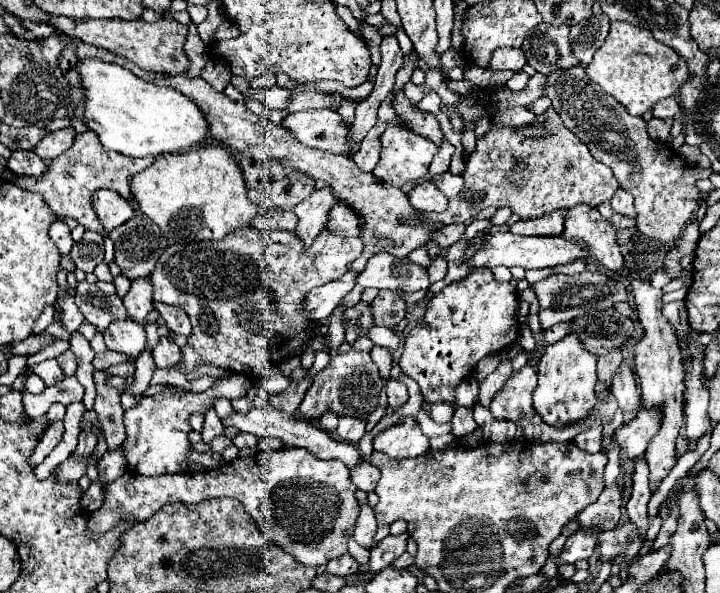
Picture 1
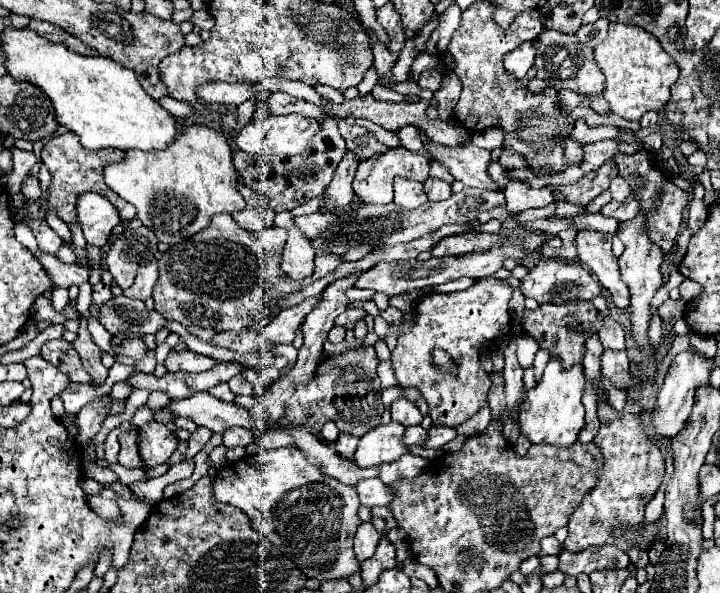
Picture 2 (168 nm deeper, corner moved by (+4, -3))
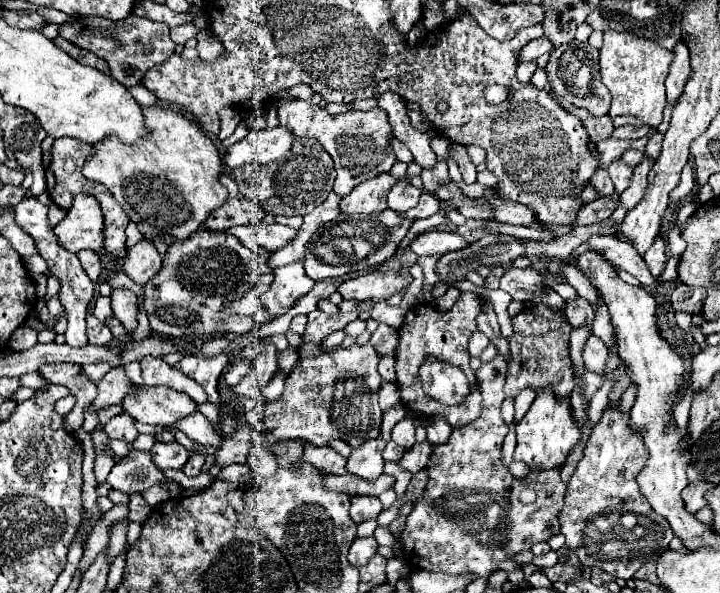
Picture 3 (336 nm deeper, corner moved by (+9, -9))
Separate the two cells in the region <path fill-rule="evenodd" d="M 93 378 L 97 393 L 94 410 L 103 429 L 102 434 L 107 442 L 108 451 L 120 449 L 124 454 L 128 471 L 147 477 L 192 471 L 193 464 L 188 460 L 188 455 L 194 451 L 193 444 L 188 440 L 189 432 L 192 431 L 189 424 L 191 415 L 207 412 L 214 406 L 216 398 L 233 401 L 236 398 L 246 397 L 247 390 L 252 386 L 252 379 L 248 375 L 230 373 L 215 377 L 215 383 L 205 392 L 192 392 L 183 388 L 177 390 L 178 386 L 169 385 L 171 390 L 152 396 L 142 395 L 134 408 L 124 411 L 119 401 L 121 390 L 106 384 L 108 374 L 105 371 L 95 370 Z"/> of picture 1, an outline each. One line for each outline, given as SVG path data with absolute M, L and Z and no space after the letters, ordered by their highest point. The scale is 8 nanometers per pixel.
M95 370L93 378L97 393L94 410L103 429L102 434L107 442L108 451L120 449L126 437L124 409L119 401L121 390L106 384L108 374L105 371Z
M239 373L215 377L214 382L205 392L192 392L183 388L177 390L178 386L169 385L171 390L152 396L142 395L134 408L124 411L126 437L120 451L124 454L128 471L147 477L192 471L193 464L188 460L188 455L194 451L193 444L188 440L189 432L192 431L189 424L191 415L207 412L214 406L216 398L233 401L246 397L247 390L252 386L252 379Z

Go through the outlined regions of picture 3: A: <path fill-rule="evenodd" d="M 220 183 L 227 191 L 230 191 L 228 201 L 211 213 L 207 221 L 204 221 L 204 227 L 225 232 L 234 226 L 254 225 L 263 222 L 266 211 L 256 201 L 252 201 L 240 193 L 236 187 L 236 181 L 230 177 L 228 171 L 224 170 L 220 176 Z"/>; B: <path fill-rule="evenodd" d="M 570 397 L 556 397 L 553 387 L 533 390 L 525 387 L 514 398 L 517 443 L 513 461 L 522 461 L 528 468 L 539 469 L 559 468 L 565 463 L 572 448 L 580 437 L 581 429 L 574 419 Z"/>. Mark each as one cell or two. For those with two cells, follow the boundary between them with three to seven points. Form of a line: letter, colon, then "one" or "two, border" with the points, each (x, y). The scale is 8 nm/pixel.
A: one
B: two, border (537, 390), (526, 412), (516, 422)

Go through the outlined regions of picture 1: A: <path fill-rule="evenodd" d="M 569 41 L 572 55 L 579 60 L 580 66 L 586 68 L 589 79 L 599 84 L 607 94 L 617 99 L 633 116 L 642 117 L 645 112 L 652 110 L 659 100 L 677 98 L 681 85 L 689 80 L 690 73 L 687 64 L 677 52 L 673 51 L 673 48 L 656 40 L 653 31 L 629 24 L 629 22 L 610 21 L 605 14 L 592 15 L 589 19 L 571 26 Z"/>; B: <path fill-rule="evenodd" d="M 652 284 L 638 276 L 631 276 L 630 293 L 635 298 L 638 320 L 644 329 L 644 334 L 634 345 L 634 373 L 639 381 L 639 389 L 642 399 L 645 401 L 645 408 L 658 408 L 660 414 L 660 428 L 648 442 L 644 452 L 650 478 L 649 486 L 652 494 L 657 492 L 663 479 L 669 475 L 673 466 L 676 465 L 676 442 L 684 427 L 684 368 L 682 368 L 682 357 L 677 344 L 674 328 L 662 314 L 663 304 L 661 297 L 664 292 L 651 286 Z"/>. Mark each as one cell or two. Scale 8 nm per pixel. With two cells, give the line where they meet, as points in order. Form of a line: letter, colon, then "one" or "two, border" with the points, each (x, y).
A: two, border (610, 21), (606, 38), (596, 49), (586, 68)
B: one

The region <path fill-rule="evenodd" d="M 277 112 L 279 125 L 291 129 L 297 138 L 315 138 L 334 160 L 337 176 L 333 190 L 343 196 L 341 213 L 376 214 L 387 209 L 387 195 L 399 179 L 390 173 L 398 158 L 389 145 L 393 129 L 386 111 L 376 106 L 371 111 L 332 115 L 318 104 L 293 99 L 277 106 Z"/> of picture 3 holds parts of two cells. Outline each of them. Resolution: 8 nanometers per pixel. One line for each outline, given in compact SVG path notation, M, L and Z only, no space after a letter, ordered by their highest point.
M297 99L290 100L277 106L279 125L291 129L297 138L315 138L334 160L337 173L333 190L341 196L351 193L356 185L380 172L390 171L398 160L389 142L392 127L388 121L388 114L377 106L371 111L349 110L332 115L318 104L311 104Z
M386 171L359 183L351 193L343 196L340 201L341 213L376 214L385 211L389 190L398 180L390 171Z

